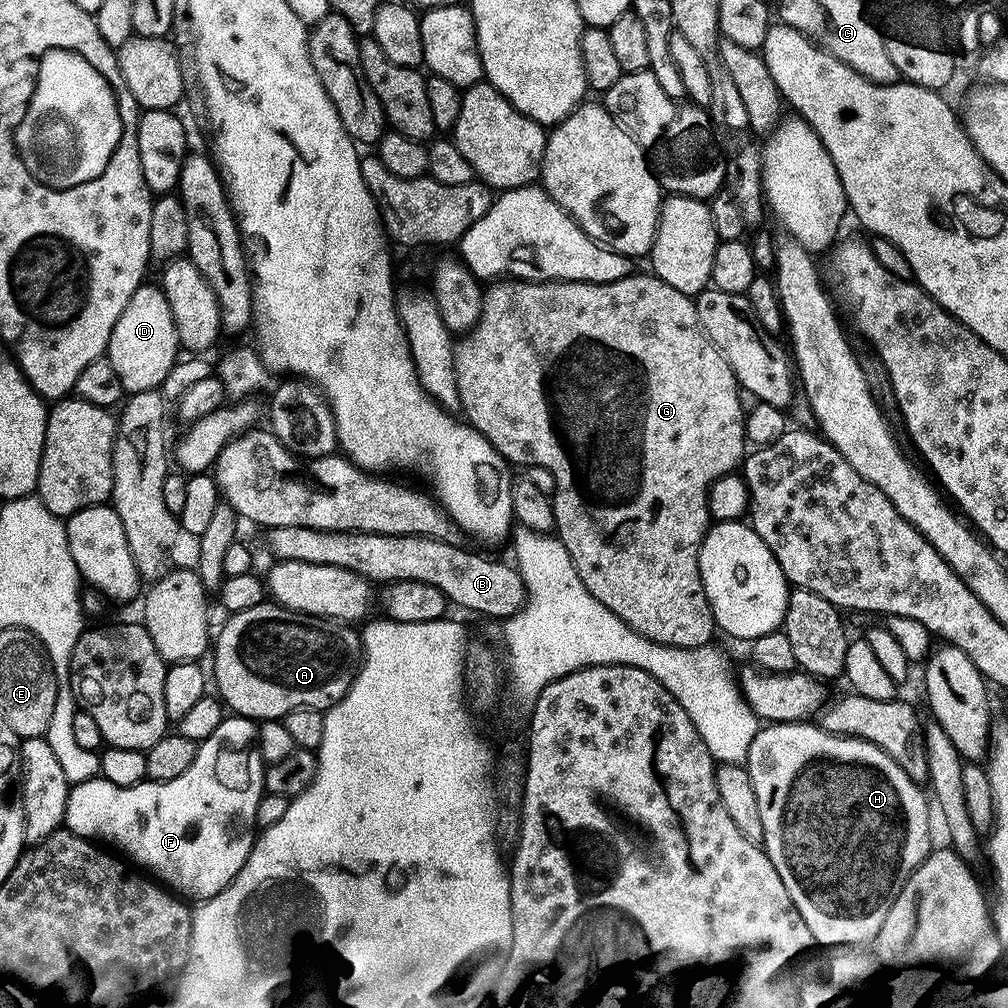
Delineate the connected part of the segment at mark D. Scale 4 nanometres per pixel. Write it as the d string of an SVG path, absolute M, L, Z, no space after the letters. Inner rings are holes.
M145 282L138 290L134 290L108 343L108 361L110 366L114 366L118 382L122 382L124 391L128 394L159 389L160 383L171 374L172 367L176 364L176 355L181 355L182 352L174 326L174 314L170 314L170 302L166 302L164 289L152 284Z

